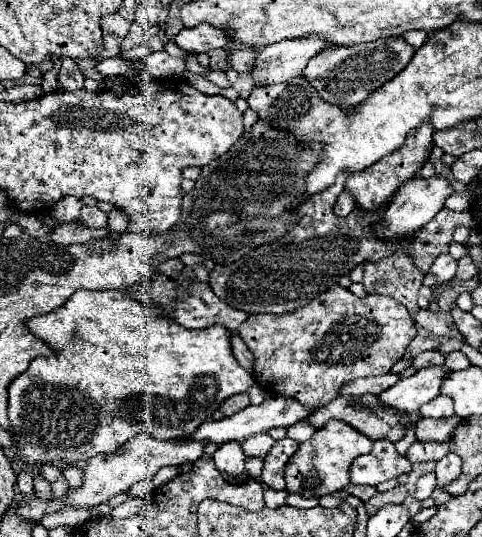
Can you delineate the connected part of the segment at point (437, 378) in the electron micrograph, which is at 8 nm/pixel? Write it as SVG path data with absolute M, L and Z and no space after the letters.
M444 365L424 367L418 373L414 373L412 377L400 379L394 387L380 393L380 399L386 405L390 405L398 411L404 411L416 419L420 407L424 403L432 401L434 397L438 397L440 387L442 387L442 379L446 375L450 375L450 369Z

